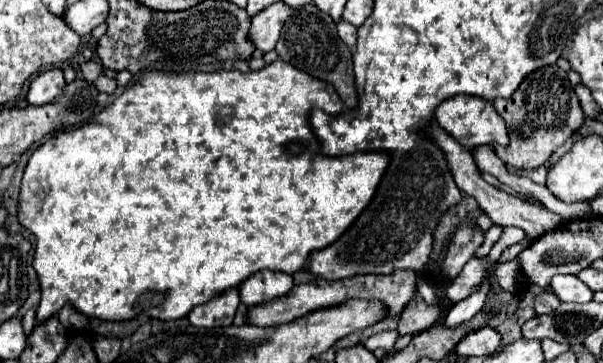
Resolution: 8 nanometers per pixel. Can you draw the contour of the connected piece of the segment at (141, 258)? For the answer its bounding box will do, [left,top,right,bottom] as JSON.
[17,60,389,322]

